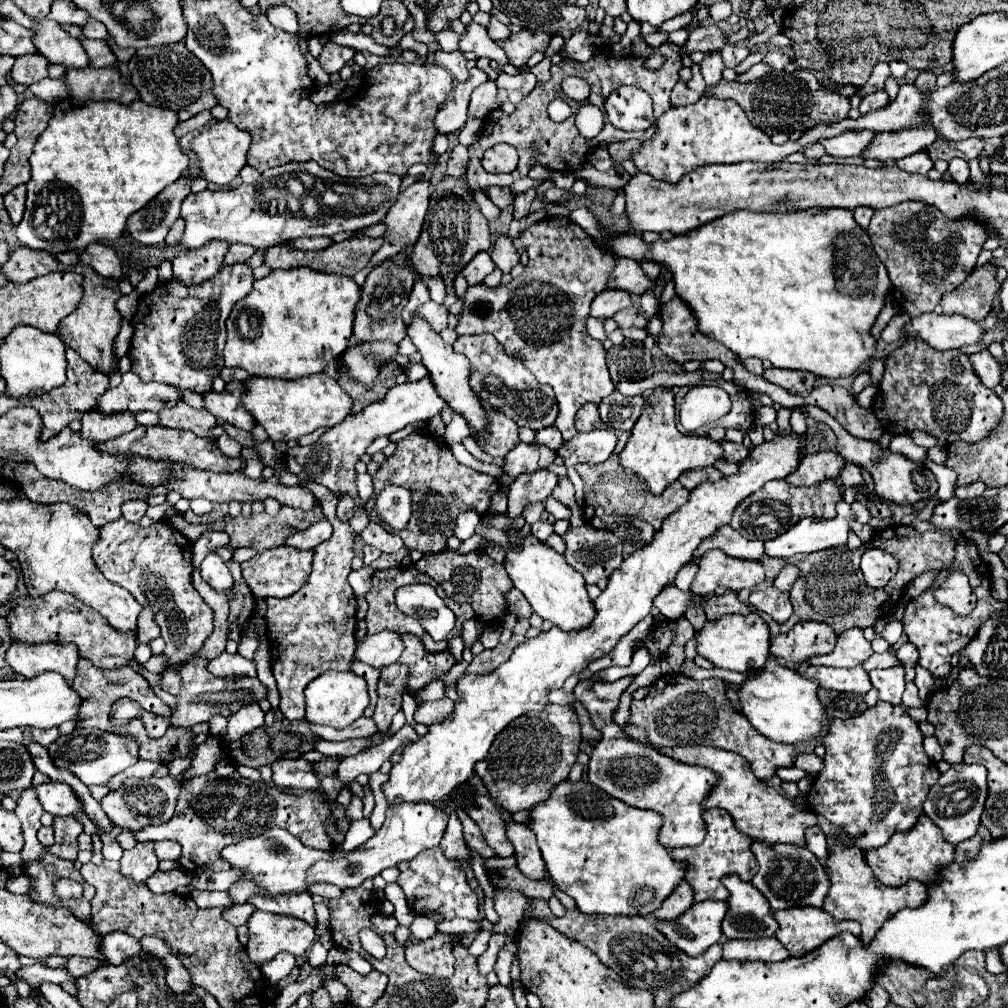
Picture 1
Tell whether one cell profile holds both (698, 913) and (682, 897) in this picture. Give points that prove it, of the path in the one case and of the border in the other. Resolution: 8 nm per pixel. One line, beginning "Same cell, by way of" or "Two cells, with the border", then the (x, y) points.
Two cells, with the border (652, 918), (663, 922), (677, 920), (678, 917), (684, 916), (685, 912), (696, 903)

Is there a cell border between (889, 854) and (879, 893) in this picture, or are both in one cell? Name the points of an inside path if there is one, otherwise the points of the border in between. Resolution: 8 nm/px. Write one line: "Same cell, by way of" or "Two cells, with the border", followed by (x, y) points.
Two cells, with the border (863, 852), (867, 864), (873, 869), (873, 874), (879, 882), (887, 886), (899, 887), (906, 884), (909, 880), (918, 880), (928, 887)

